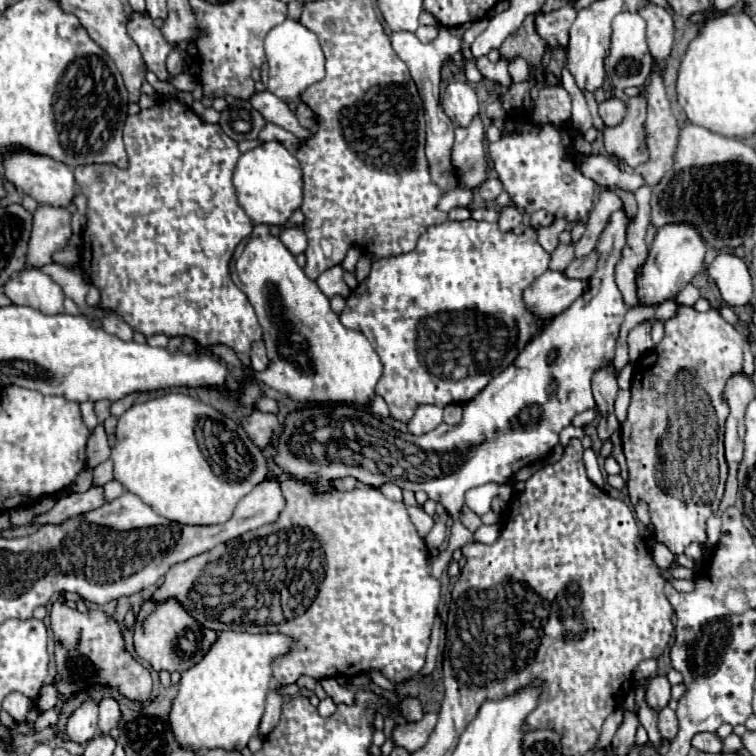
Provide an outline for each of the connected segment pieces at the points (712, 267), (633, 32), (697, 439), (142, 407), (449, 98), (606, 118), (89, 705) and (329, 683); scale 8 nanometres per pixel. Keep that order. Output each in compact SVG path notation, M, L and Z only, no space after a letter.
M717 252L715 260L705 268L707 276L721 290L729 306L745 306L753 298L753 280L747 264L729 252Z
M629 10L619 12L613 18L613 34L611 34L611 50L605 58L605 72L609 82L615 88L625 86L643 86L651 72L651 56L645 42L645 20L639 14L633 14Z
M681 306L679 312L665 322L663 340L635 362L631 380L631 406L627 420L621 424L621 444L629 466L627 490L631 504L645 502L649 506L655 540L665 544L673 554L697 542L705 546L705 522L717 512L727 480L727 462L723 456L721 430L729 416L725 400L725 384L731 372L743 370L743 340L745 334L725 322L717 310L695 312L691 306Z
M181 392L163 394L159 398L133 404L119 416L115 428L115 444L111 448L113 476L127 492L139 496L145 504L167 520L179 524L221 524L227 522L235 504L267 478L267 462L245 430L217 408Z
M453 82L447 86L445 96L441 100L445 114L453 122L453 126L465 128L479 114L477 94L467 82Z
M611 98L611 100L605 100L605 102L599 104L599 116L605 122L605 126L621 124L623 116L625 116L625 110L627 110L625 104L617 98Z
M87 698L67 720L67 736L73 742L87 742L97 734L97 716L99 706L93 698Z
M323 678L323 680L321 680L321 686L323 686L323 690L331 696L331 700L333 700L335 704L347 704L347 706L351 706L351 704L355 702L355 692L339 686L339 684L335 682L335 678Z

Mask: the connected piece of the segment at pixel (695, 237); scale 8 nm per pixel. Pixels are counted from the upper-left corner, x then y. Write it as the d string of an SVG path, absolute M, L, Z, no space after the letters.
M665 224L663 228L659 228L651 244L649 258L639 270L639 300L643 304L659 304L667 298L675 298L677 292L685 288L691 282L691 278L703 268L705 252L707 244L703 236L699 236L699 228L695 228L695 224Z

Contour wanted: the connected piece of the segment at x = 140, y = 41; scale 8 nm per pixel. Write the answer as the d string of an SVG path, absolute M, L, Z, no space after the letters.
M133 12L127 20L127 32L135 40L135 44L141 50L145 66L159 78L167 80L169 72L165 66L167 56L173 50L173 44L167 42L159 28L153 26L153 20L147 16L147 12Z

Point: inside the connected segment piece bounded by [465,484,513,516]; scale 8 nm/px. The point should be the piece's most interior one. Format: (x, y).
(479, 499)

